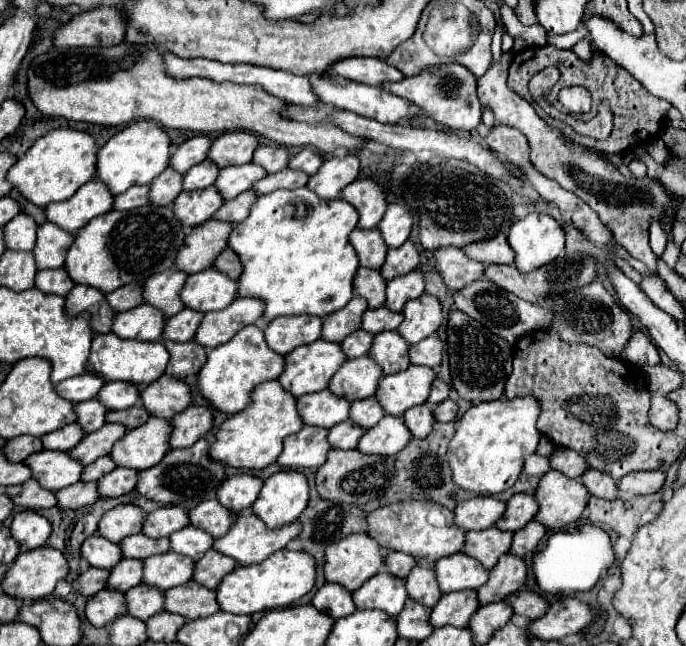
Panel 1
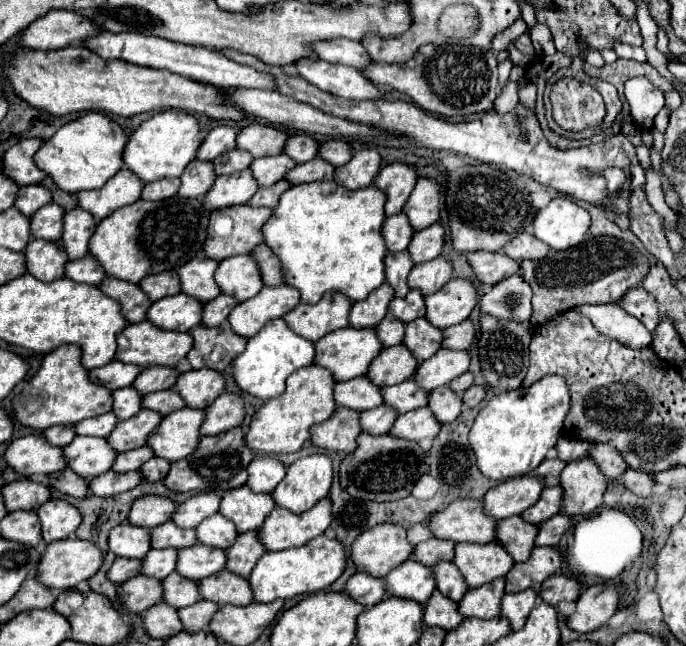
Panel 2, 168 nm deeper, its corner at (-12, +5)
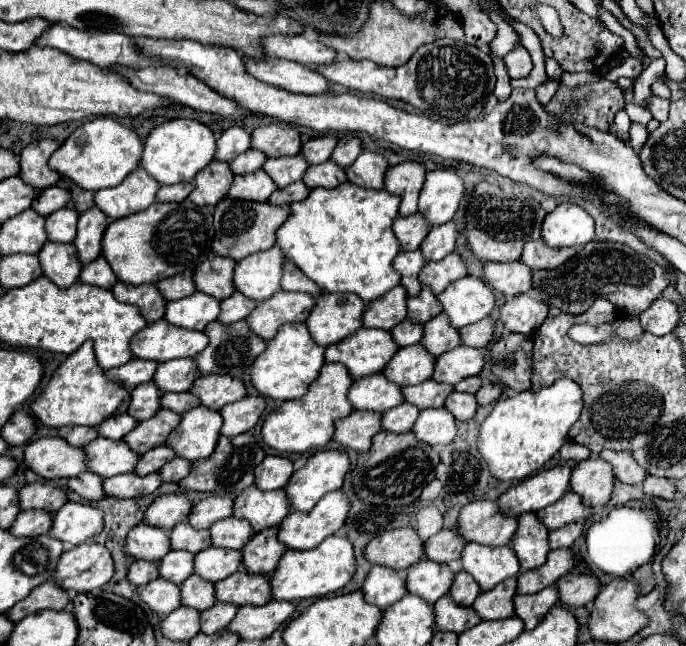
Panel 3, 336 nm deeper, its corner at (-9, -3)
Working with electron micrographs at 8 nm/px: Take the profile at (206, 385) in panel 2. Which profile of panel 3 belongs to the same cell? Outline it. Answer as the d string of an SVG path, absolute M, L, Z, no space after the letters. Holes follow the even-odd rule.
M205 374L195 380L191 392L201 398L201 404L213 410L221 410L225 404L237 402L247 396L247 388L241 378L225 374Z

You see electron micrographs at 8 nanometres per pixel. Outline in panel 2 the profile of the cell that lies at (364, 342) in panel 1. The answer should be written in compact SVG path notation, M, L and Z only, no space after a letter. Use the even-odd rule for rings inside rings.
M386 316L374 330L384 346L396 346L404 338L404 322L396 320L394 316Z

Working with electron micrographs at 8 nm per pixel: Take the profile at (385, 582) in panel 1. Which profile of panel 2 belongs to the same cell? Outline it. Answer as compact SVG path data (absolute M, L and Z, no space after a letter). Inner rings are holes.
M406 560L404 564L396 566L392 572L388 572L384 582L388 596L408 598L418 604L424 604L436 588L432 568L426 568L414 560Z

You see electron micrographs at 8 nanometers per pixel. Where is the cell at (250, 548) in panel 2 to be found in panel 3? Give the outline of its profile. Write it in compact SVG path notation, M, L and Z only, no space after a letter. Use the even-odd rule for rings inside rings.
M277 526L265 528L257 532L241 550L243 564L249 572L265 572L271 574L277 568L277 560L283 556L287 548L277 540Z

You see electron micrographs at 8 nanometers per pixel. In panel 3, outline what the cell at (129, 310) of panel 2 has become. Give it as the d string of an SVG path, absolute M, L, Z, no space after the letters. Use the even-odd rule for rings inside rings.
M117 282L113 288L113 294L117 296L119 302L127 302L127 304L135 304L141 308L143 316L149 322L161 320L165 314L165 304L167 300L161 296L157 284L125 284L125 282Z

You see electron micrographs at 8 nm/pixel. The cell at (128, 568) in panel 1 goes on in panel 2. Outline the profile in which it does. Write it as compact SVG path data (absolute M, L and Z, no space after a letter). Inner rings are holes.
M166 548L166 550L150 550L142 558L142 576L152 576L156 580L164 580L176 564L176 548Z

